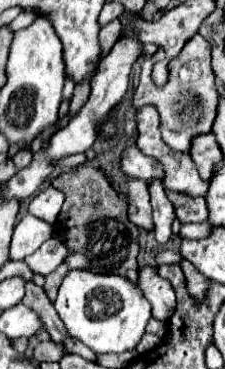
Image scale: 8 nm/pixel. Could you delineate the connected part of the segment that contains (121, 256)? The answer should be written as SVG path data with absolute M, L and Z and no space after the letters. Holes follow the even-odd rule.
M77 166L75 172L61 174L51 182L57 190L65 192L65 204L59 214L59 224L65 230L65 244L71 248L71 256L51 274L45 276L45 292L51 302L55 302L57 288L63 276L75 268L87 268L95 272L115 272L127 276L131 282L137 282L137 254L139 254L139 228L129 222L129 200L115 192L103 172L93 166ZM67 188L67 190L65 190ZM91 248L91 250L89 250ZM97 254L97 256L95 256Z

